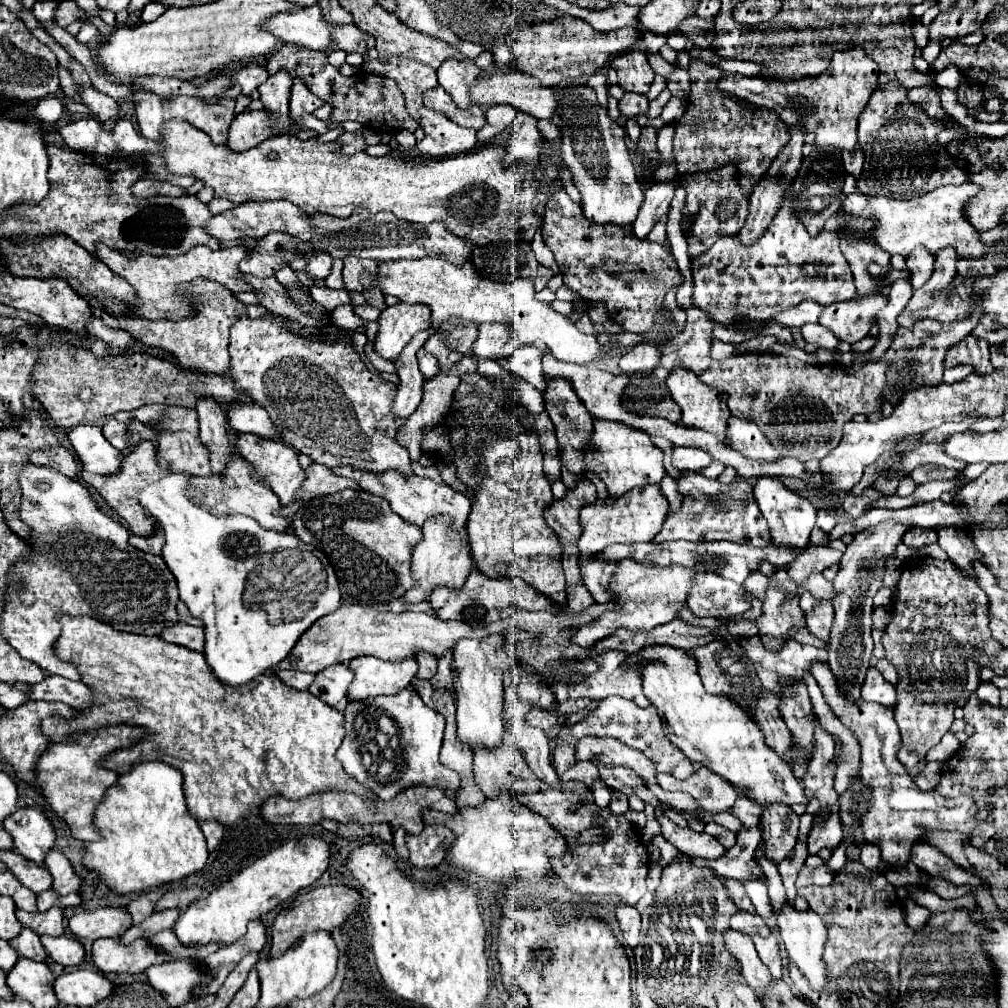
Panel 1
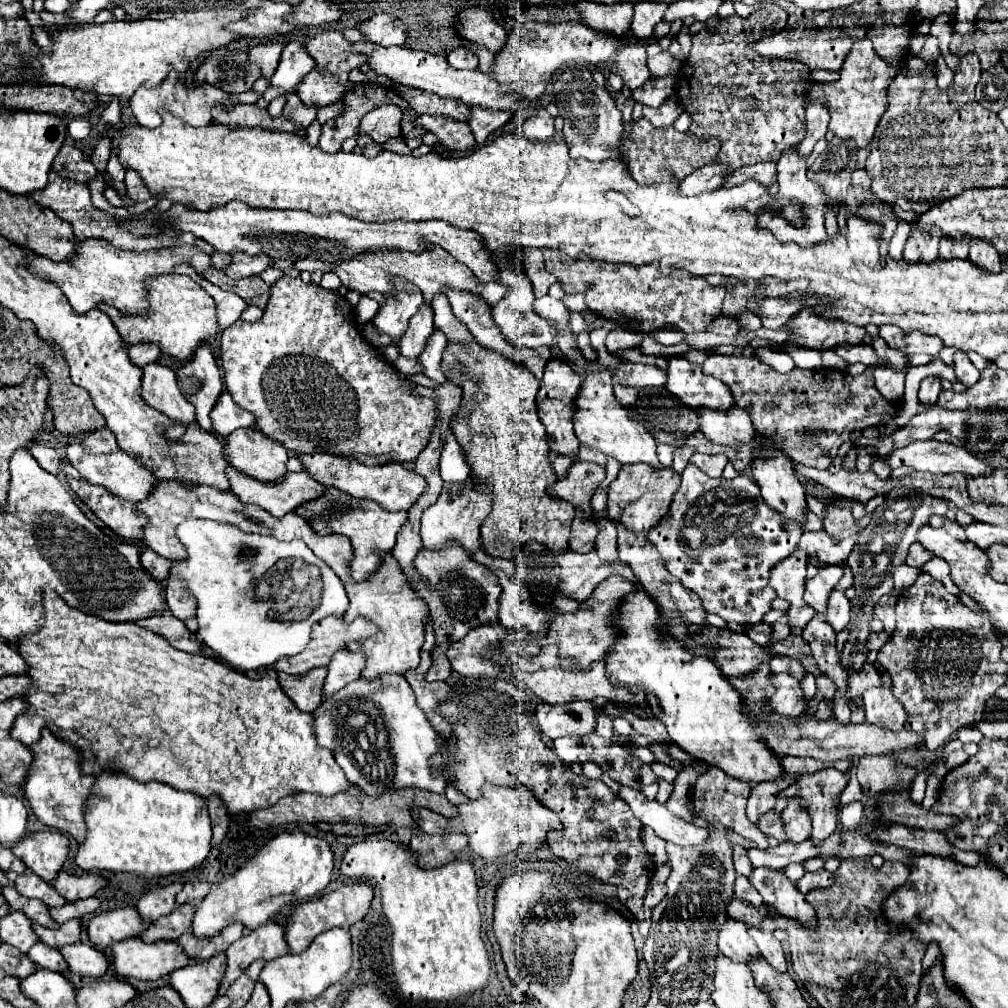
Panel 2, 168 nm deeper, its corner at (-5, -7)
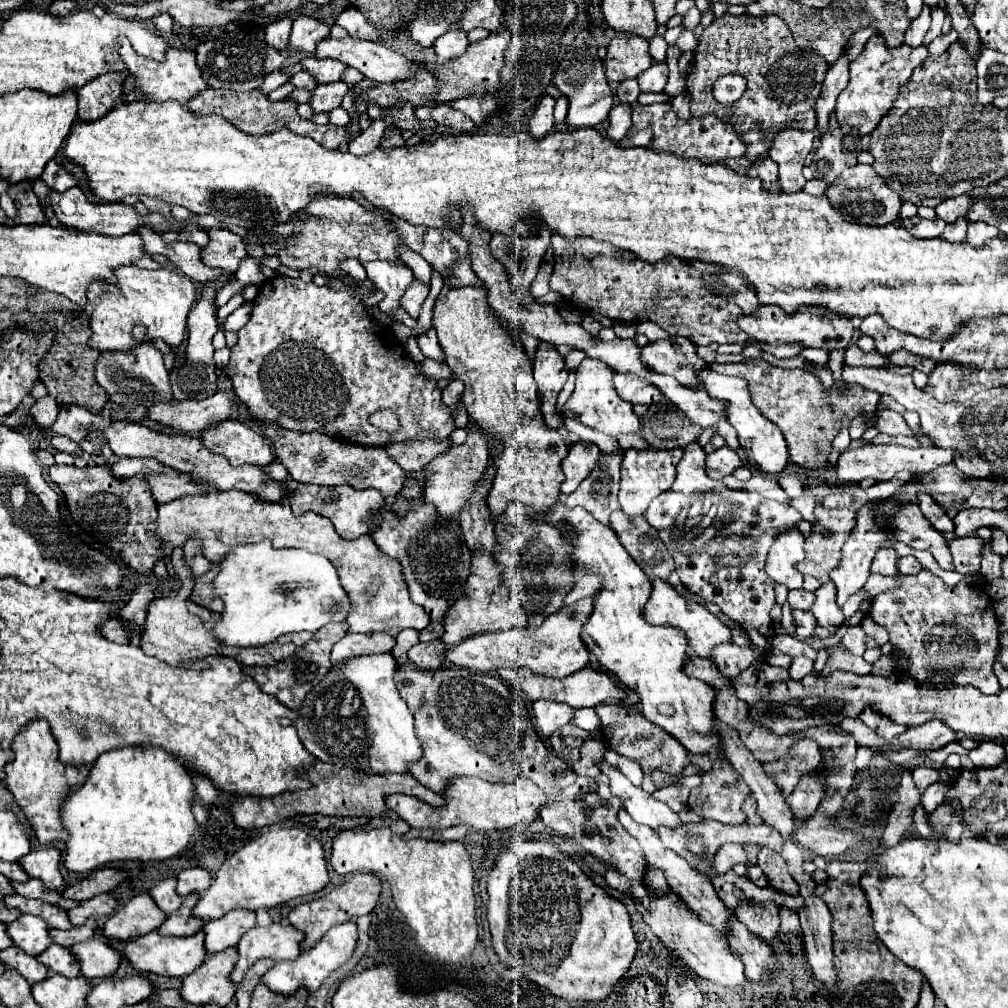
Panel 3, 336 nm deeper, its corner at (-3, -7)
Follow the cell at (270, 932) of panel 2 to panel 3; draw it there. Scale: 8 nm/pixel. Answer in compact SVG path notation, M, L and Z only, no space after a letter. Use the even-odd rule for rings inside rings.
M272 923L268 927L254 927L238 943L240 959L232 971L232 981L240 983L246 969L254 965L262 957L270 957L276 961L296 959L300 955L300 943L304 933L292 925Z

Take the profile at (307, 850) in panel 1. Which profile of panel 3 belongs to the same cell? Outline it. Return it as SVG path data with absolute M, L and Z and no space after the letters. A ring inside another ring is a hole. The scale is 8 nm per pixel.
M272 827L222 863L210 889L200 897L192 913L200 919L218 919L232 909L256 911L260 907L276 907L290 899L322 891L328 879L324 849L314 837L298 827Z

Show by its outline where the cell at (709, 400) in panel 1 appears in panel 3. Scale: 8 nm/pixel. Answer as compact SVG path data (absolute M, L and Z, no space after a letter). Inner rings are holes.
M670 337L648 343L642 347L642 363L656 373L668 373L676 377L690 389L700 389L696 371L706 367L696 353L696 345L688 337Z

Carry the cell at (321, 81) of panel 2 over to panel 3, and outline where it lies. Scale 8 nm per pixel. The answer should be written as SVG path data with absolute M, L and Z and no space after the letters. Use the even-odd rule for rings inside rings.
M308 57L302 61L302 67L314 75L314 79L324 85L324 83L332 83L332 81L340 81L340 75L344 73L346 65L342 61L334 61L334 59L318 59L318 57Z

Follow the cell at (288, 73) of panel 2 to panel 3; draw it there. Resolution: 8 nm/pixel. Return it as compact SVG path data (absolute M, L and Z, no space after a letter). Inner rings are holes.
M298 15L294 19L292 35L288 47L292 51L314 51L316 43L330 35L330 25L324 21L318 21L308 15Z

